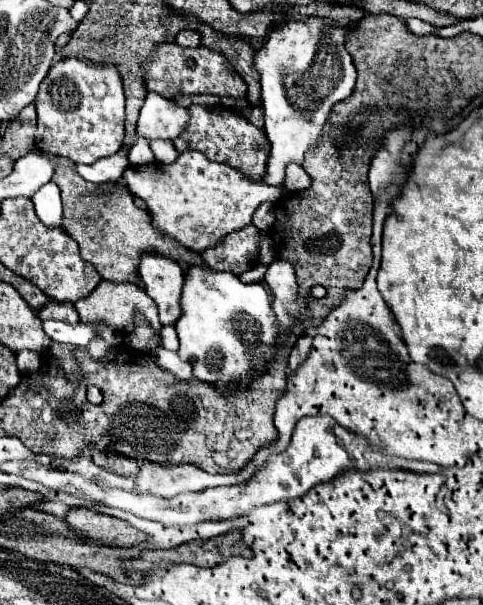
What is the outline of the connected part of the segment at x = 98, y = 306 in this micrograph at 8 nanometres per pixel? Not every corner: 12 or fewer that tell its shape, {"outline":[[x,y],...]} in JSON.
{"outline":[[102,280],[76,302],[82,322],[132,332],[142,312],[158,330],[154,300],[134,282]]}

